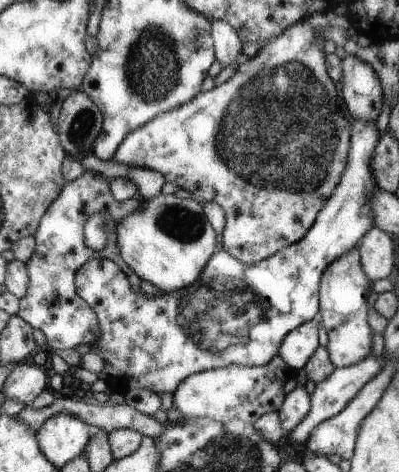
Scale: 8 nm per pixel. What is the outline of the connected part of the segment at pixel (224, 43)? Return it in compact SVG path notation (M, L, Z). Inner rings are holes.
M216 20L212 22L212 36L216 58L223 67L236 63L244 44L237 30L225 21Z

